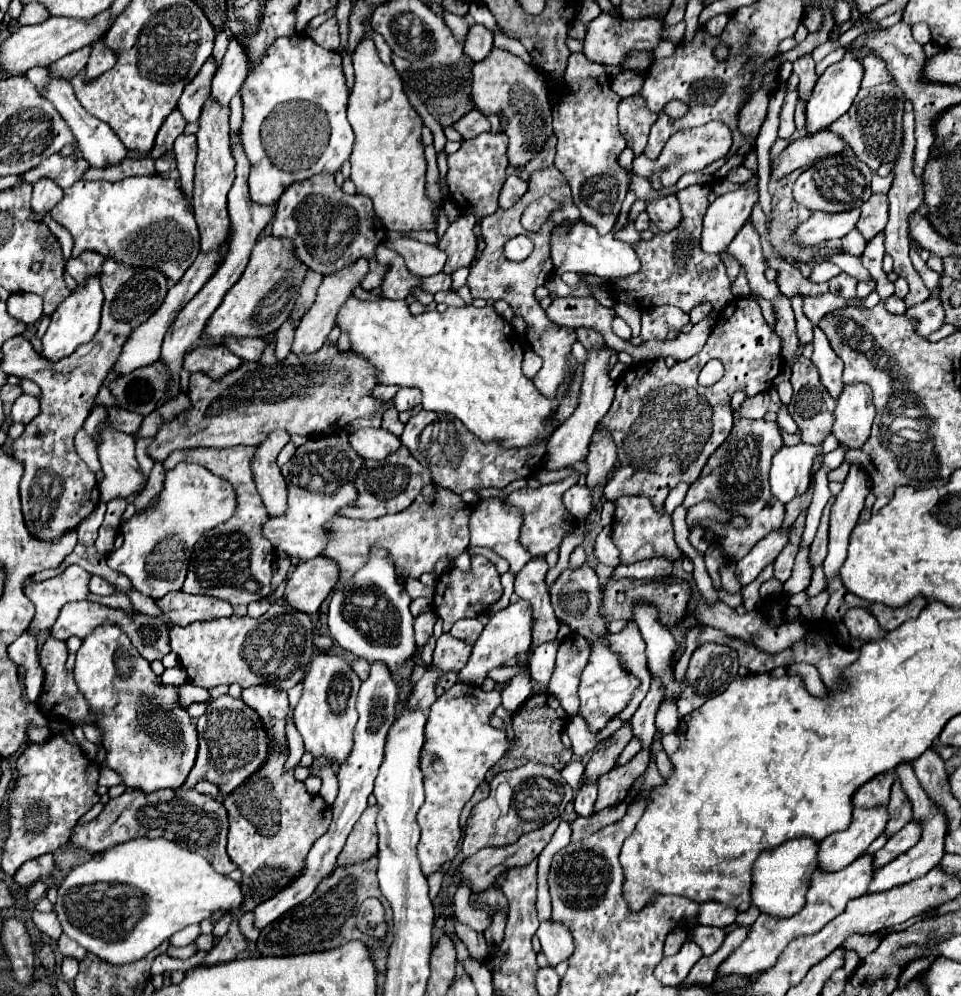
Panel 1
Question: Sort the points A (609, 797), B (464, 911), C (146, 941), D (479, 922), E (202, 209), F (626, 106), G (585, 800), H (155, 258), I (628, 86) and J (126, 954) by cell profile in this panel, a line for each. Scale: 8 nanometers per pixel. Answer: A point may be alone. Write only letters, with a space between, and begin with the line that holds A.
A
B D
C J
E
F
G
H
I

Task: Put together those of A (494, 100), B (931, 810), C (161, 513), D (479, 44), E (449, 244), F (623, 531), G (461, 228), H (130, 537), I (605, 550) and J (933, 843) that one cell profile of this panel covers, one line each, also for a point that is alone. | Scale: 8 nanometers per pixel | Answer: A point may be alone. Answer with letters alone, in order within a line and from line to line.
A
B J
C H
D
E G
F
I

